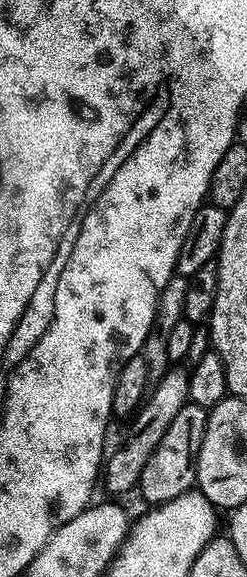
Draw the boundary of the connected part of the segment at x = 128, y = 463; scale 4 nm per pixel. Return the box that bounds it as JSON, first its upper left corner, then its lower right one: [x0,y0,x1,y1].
[103,366,190,493]

